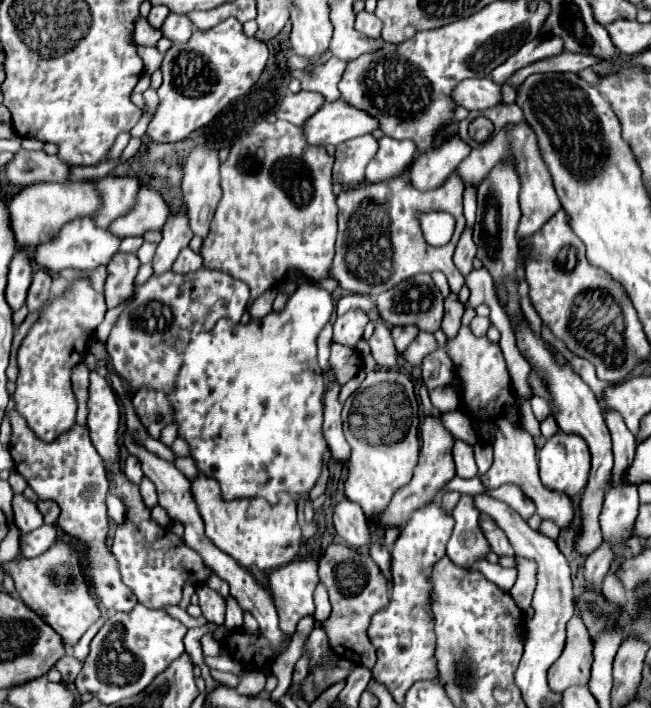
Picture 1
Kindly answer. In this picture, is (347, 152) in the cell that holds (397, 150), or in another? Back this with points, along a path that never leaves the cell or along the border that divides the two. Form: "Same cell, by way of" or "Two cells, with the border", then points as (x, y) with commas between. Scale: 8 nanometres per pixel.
Two cells, with the border (365, 182), (366, 167), (368, 166), (368, 163), (370, 163), (370, 161), (376, 156), (376, 153), (379, 151), (378, 140)

